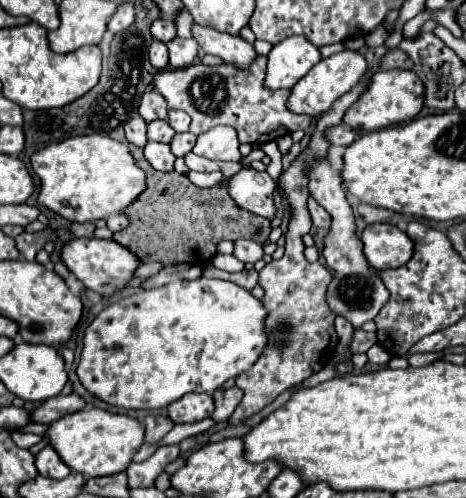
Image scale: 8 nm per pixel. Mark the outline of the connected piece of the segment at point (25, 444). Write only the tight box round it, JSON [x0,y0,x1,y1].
[12,432,42,448]

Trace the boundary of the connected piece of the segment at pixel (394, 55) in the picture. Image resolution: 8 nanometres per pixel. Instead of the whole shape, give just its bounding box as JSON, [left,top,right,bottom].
[380,48,412,70]

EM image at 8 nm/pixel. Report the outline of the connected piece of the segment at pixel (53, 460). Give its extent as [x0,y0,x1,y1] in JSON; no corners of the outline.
[36,446,70,480]

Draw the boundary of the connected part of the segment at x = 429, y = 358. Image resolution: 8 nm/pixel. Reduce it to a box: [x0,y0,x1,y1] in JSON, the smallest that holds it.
[408,354,442,366]

